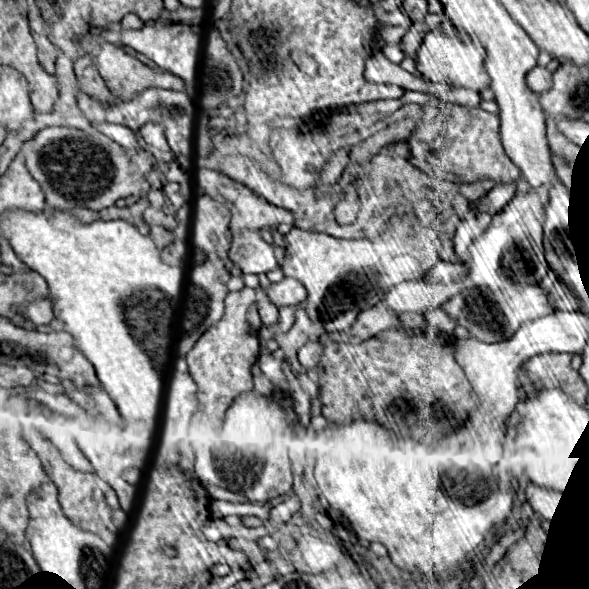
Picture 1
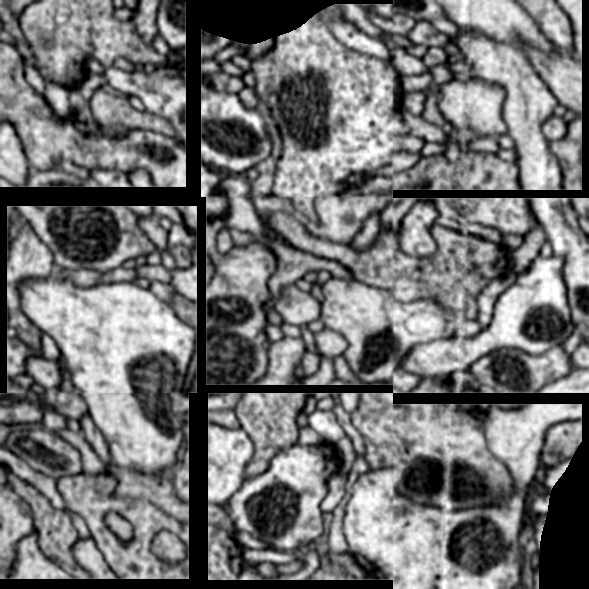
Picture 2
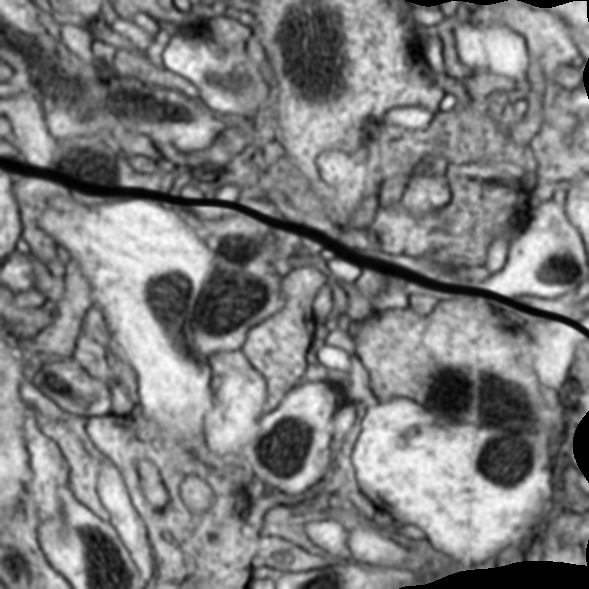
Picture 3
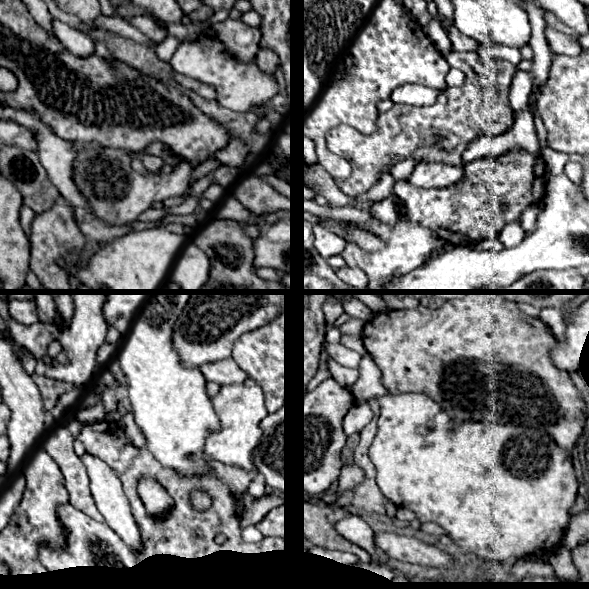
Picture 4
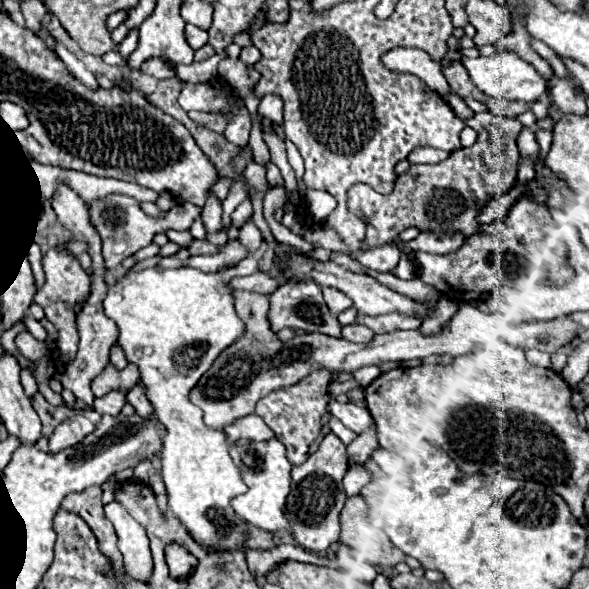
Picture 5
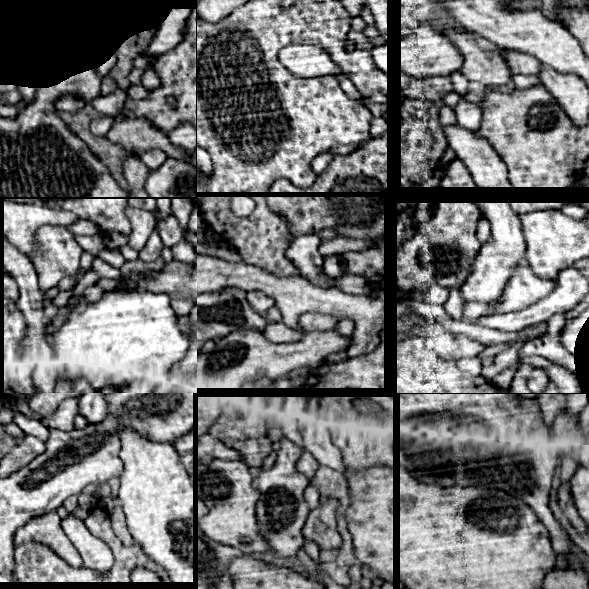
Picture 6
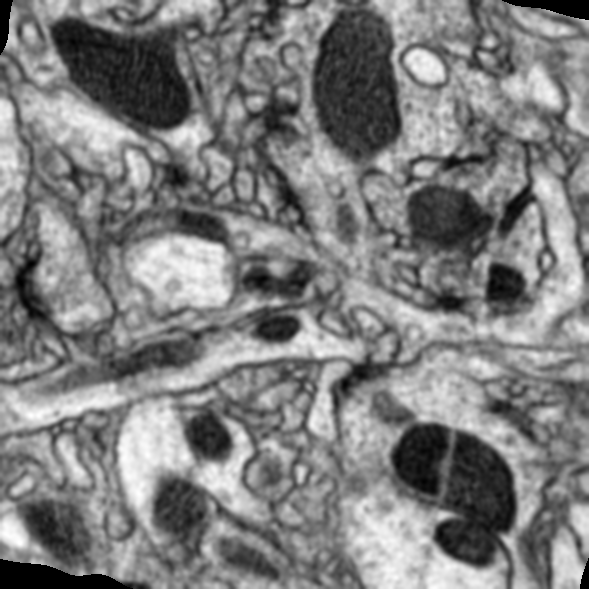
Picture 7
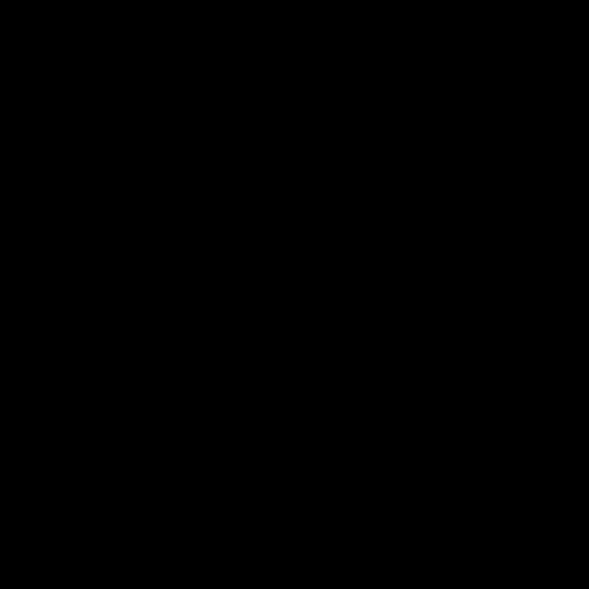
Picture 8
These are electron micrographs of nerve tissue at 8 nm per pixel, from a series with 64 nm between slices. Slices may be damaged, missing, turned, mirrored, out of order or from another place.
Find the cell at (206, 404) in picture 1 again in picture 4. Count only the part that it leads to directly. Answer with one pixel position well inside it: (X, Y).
(272, 355)

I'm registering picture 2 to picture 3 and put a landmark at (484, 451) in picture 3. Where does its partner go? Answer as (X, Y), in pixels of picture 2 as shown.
(455, 538)

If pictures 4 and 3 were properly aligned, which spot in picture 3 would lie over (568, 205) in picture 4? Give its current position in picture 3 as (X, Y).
(552, 231)

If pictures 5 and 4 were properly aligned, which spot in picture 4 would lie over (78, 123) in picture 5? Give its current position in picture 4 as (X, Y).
(66, 84)

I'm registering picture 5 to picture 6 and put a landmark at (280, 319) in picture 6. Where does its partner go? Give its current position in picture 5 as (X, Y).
(356, 319)

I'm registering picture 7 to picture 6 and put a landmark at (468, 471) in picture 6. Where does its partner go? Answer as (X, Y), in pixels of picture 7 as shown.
(451, 492)

